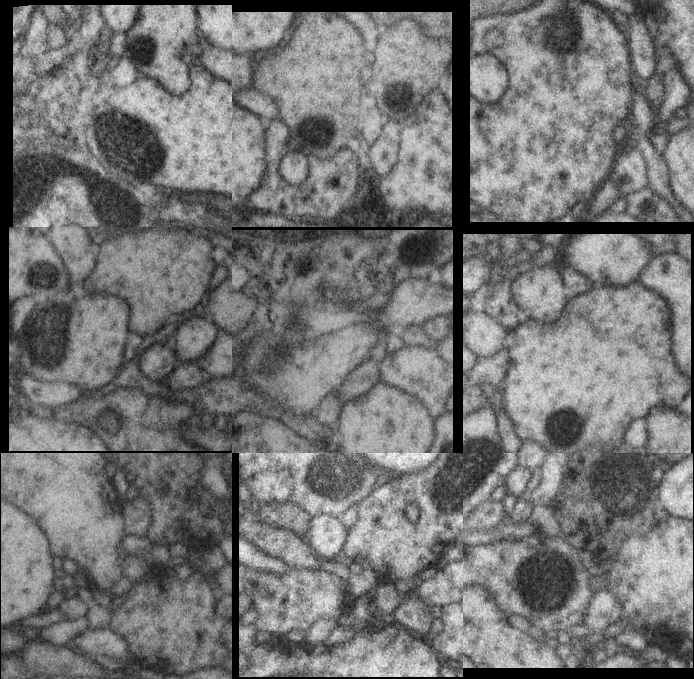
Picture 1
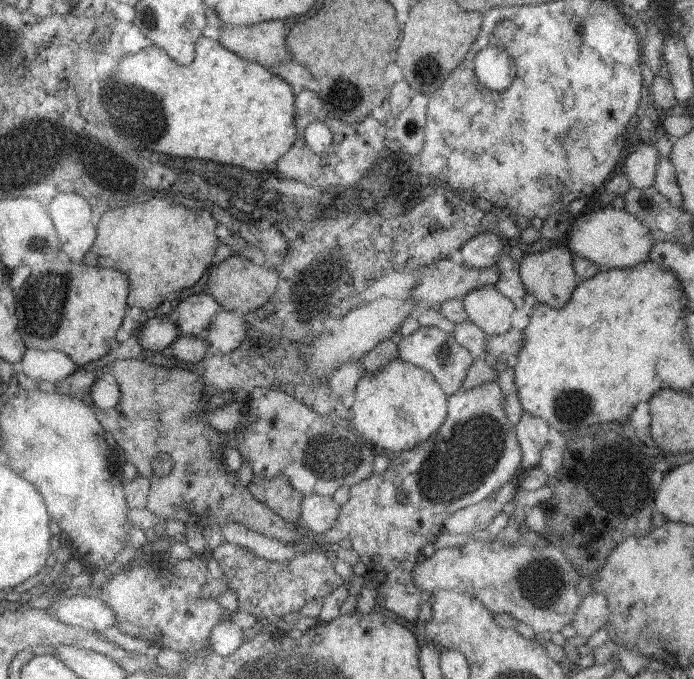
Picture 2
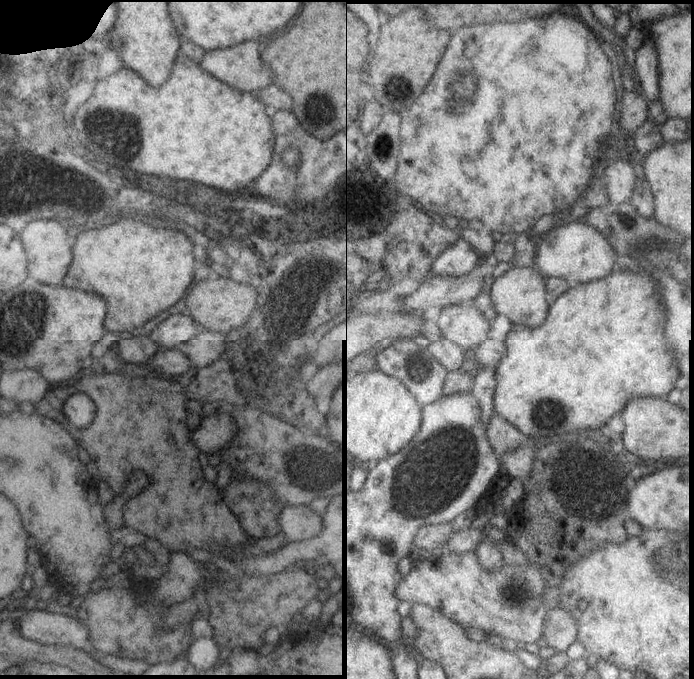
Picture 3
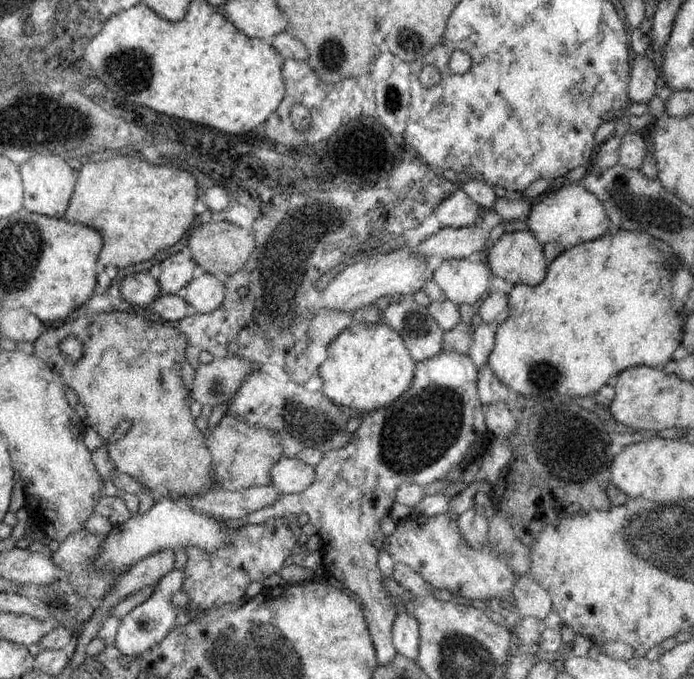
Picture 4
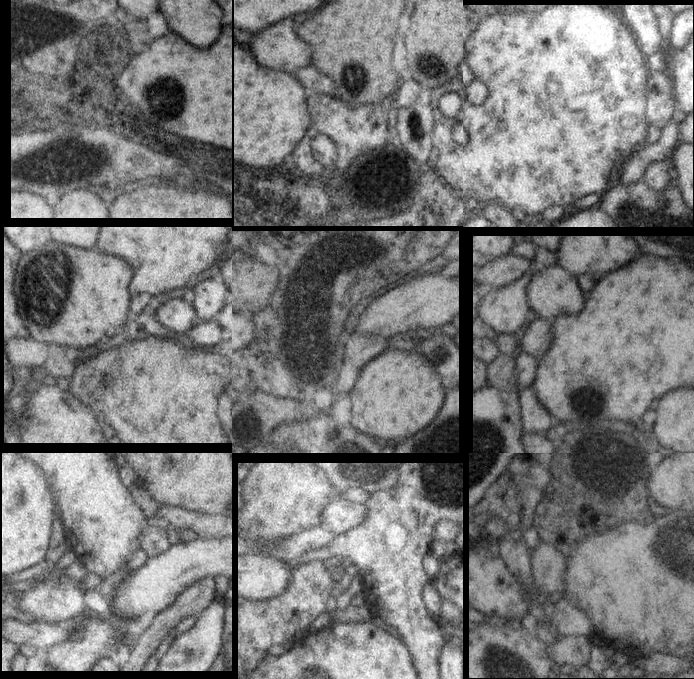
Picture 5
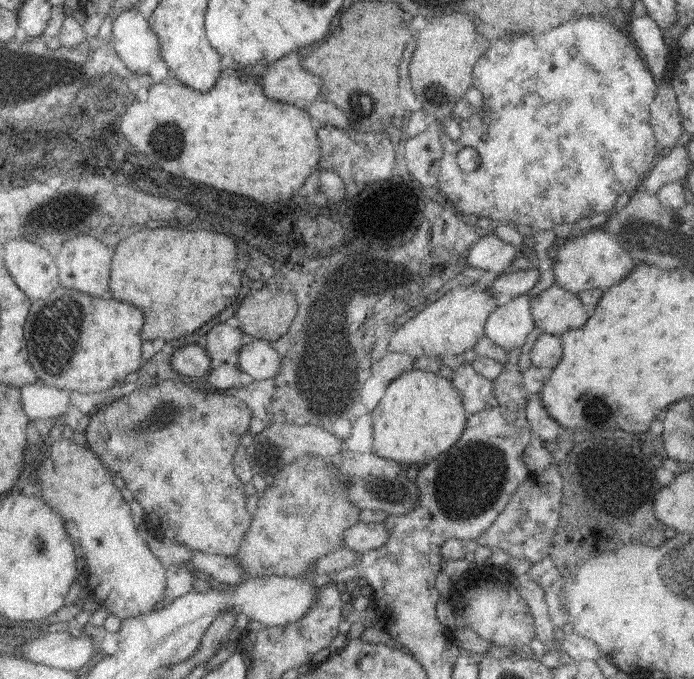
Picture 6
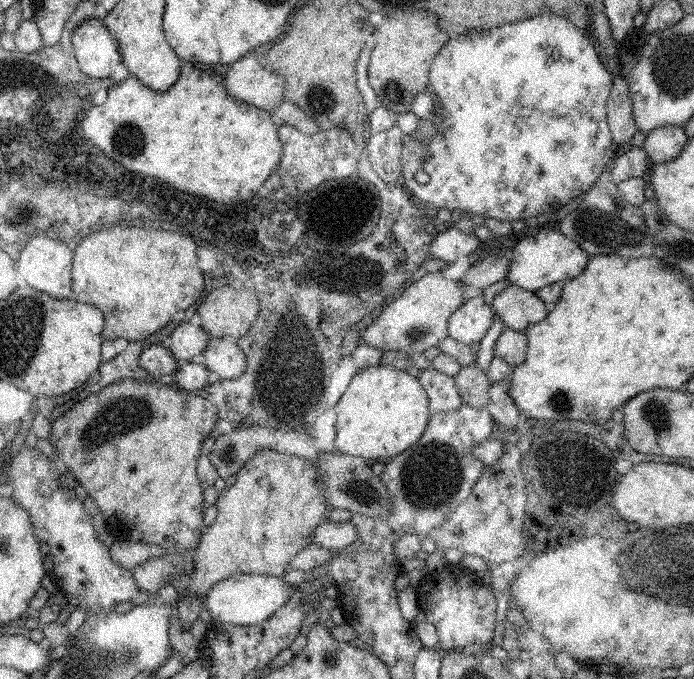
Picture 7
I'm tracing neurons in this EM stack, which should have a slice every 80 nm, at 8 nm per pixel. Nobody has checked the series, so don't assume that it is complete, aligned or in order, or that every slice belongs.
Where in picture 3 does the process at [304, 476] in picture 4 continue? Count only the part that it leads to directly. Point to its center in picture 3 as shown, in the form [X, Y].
[299, 523]

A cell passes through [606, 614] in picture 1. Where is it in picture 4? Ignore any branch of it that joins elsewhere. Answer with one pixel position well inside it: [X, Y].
[529, 599]

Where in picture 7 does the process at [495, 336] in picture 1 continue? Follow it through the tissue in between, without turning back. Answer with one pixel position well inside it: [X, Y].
[471, 322]

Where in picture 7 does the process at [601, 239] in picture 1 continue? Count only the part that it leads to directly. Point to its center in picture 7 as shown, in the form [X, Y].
[544, 259]

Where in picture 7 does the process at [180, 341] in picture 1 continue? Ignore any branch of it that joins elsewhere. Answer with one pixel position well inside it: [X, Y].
[187, 341]

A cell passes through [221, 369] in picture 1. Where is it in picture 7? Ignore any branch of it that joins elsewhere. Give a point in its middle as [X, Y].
[226, 357]

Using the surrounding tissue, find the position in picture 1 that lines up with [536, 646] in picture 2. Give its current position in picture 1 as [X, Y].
[542, 645]

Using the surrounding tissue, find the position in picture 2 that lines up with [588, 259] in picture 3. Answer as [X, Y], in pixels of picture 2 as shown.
[614, 243]

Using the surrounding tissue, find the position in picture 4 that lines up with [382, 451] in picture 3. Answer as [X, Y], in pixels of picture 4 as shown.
[373, 408]

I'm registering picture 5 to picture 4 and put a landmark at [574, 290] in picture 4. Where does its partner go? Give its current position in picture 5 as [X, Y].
[613, 320]

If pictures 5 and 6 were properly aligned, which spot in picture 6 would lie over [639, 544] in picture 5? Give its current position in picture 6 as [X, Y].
[654, 570]

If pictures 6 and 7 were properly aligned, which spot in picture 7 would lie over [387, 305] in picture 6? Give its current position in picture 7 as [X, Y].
[348, 304]

